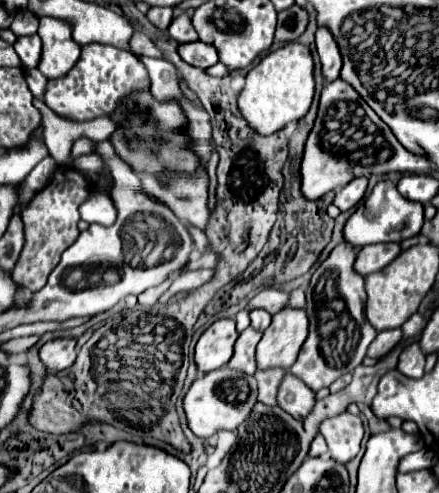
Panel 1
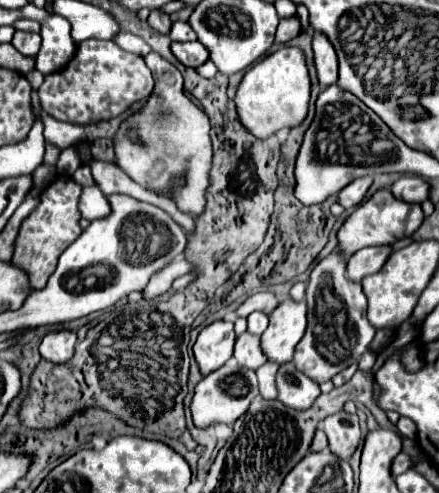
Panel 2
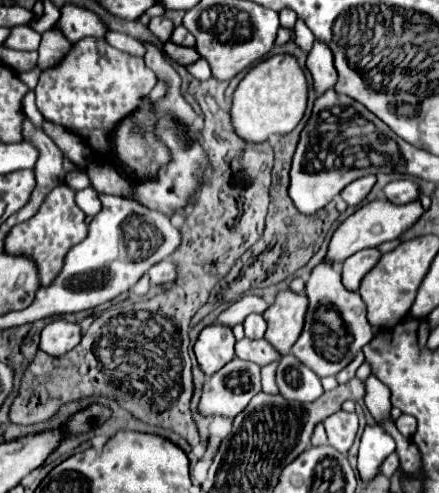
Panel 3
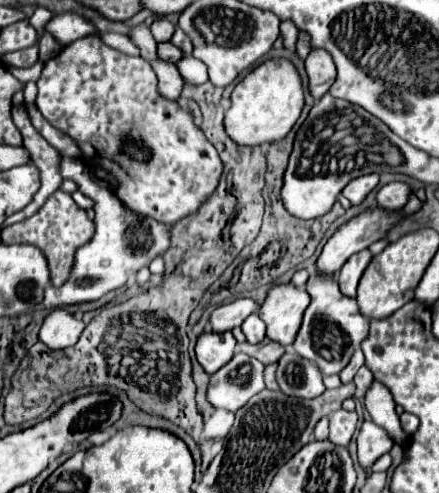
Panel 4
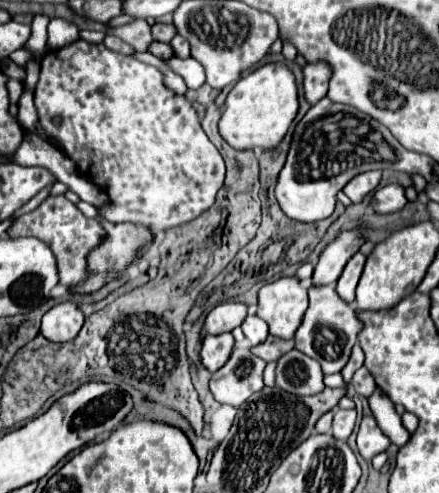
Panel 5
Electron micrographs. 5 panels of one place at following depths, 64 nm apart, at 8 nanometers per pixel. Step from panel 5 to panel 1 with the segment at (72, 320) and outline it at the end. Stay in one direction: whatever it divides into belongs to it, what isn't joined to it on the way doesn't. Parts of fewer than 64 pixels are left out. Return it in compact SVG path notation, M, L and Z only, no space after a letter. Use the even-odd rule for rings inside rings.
M60 338L44 344L40 348L40 360L48 372L56 374L70 368L76 360L76 340L74 338Z

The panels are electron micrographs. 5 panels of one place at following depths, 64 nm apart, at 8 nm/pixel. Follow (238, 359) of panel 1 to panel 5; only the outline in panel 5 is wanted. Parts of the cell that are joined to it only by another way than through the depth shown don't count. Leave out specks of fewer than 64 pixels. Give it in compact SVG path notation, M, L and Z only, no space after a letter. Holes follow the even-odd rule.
M268 336L266 342L250 348L250 352L254 356L262 358L264 362L274 362L274 360L278 360L282 354L286 354L292 348L294 348L292 340L276 340L276 336Z

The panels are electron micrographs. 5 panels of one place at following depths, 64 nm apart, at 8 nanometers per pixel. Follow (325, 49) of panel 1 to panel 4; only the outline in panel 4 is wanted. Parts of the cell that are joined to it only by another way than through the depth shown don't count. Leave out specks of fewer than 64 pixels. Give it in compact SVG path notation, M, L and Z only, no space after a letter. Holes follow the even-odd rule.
M316 48L308 54L306 72L310 78L310 94L316 100L322 98L336 80L336 66L332 62L332 56L322 48Z

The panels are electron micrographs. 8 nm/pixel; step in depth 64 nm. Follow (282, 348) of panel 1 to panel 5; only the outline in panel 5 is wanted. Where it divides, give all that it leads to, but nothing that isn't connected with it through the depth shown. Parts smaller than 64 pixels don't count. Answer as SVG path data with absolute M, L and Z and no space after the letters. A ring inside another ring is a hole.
M280 278L262 286L258 294L258 316L268 324L268 332L282 340L292 340L308 308L308 292L296 278Z

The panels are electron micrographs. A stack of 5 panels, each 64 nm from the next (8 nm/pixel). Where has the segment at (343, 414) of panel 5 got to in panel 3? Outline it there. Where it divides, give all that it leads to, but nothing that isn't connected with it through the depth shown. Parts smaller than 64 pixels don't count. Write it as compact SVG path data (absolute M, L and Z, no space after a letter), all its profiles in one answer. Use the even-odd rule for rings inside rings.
M340 410L324 420L324 428L328 434L328 444L346 454L358 434L358 416Z

